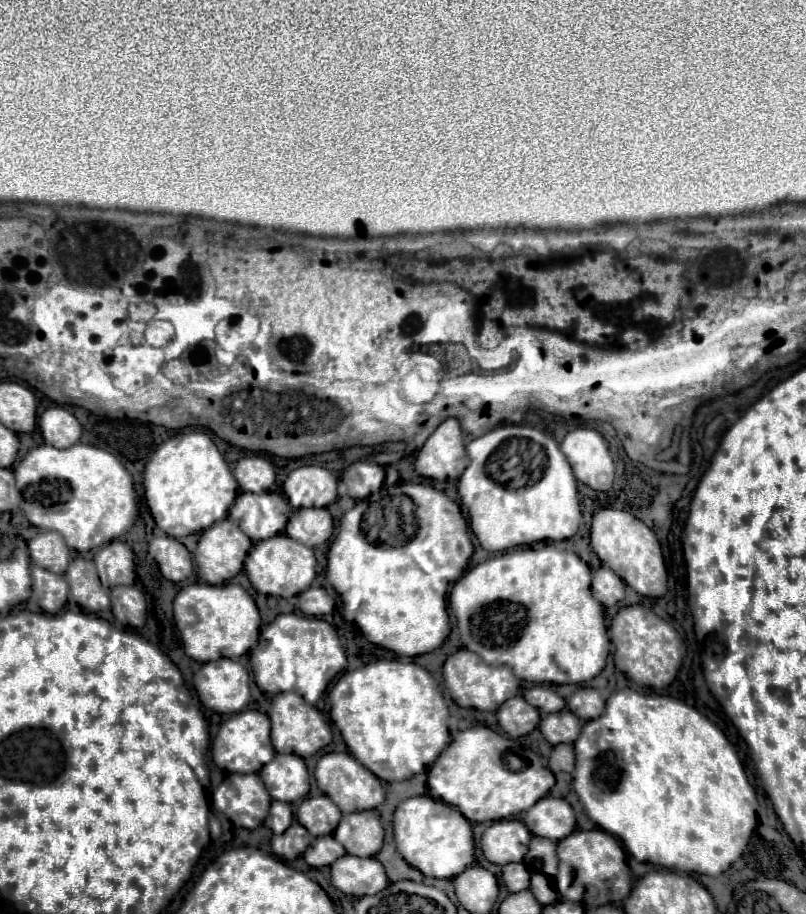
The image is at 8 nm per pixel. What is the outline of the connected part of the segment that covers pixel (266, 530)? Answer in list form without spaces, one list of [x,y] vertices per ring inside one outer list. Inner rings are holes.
[[[243,492],[229,508],[229,518],[253,540],[267,540],[275,534],[283,534],[291,516],[289,502],[283,494],[251,494]]]

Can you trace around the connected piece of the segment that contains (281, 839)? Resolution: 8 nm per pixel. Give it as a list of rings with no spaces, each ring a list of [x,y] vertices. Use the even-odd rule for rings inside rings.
[[[293,822],[281,836],[277,836],[273,840],[273,852],[279,858],[295,860],[297,856],[301,856],[307,850],[307,846],[311,842],[313,842],[313,836],[299,822]]]

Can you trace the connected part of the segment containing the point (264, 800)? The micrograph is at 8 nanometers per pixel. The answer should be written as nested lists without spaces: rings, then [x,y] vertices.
[[[231,774],[219,790],[229,790],[223,814],[241,828],[257,828],[269,814],[271,796],[257,774]]]

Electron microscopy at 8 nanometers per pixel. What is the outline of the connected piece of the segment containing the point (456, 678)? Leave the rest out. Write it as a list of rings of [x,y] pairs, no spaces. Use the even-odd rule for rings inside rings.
[[[457,650],[453,656],[447,658],[443,666],[443,678],[445,678],[445,690],[447,694],[461,706],[461,708],[477,708],[477,710],[491,710],[495,712],[501,708],[501,704],[513,696],[519,694],[519,680],[513,674],[509,666],[489,666],[485,664],[475,652],[469,650]]]

